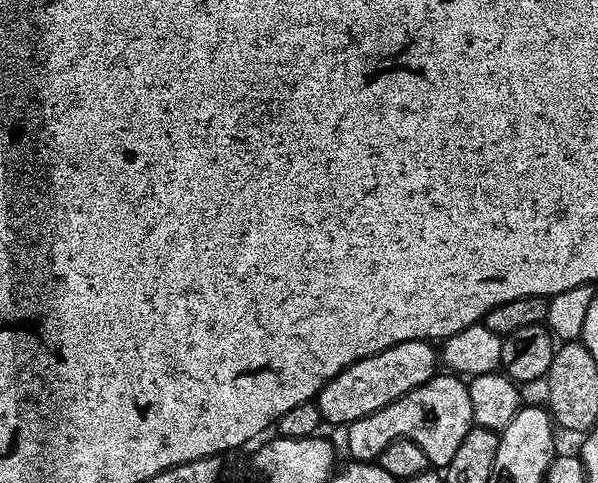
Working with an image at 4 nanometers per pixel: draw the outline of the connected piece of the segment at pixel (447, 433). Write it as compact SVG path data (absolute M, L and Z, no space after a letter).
M443 374L433 376L430 382L418 386L414 390L410 390L410 394L406 394L402 398L390 402L390 406L386 406L366 418L355 420L353 424L347 425L348 452L352 455L349 457L353 461L367 460L372 462L382 454L382 450L386 450L386 446L390 446L390 442L394 442L395 440L412 440L418 446L422 446L429 465L448 465L451 459L454 458L454 452L458 450L458 446L461 446L463 439L466 438L469 428L473 427L474 421L467 383L459 375L444 375L448 376L443 376Z

